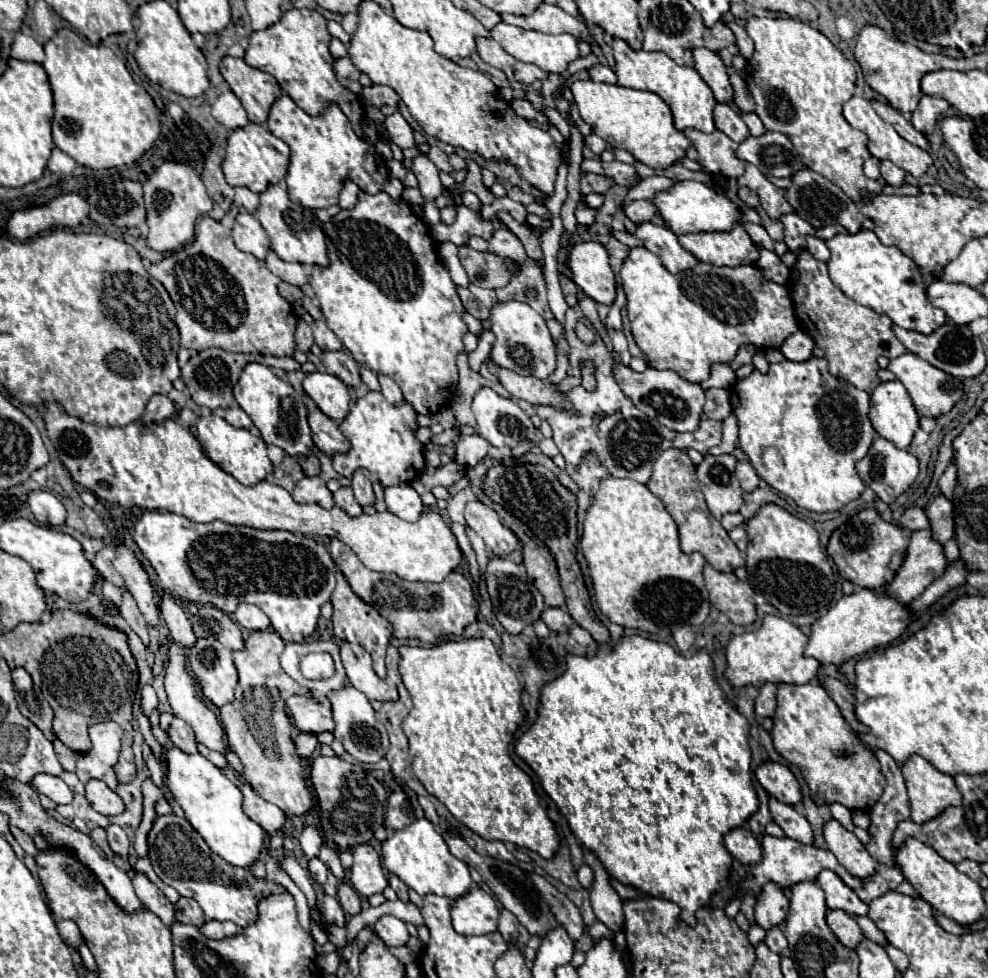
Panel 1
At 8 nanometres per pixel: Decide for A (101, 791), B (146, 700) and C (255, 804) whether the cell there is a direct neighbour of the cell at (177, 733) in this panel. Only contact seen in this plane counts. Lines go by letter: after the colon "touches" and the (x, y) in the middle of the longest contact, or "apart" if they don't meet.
A: apart
B: apart
C: apart

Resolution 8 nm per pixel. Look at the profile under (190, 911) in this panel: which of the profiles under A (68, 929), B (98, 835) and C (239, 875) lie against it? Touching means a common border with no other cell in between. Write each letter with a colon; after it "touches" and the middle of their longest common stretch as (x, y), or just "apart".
A: apart
B: apart
C: touches (198, 904)

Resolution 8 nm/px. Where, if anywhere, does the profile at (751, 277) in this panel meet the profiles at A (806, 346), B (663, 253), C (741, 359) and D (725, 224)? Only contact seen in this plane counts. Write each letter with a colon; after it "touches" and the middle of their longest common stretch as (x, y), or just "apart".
A: touches (788, 337)
B: touches (663, 263)
C: touches (743, 345)
D: apart

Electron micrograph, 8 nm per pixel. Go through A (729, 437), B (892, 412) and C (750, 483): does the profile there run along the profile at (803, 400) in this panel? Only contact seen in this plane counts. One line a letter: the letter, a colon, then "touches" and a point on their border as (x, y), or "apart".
A: touches (737, 427)
B: touches (869, 418)
C: touches (754, 469)

